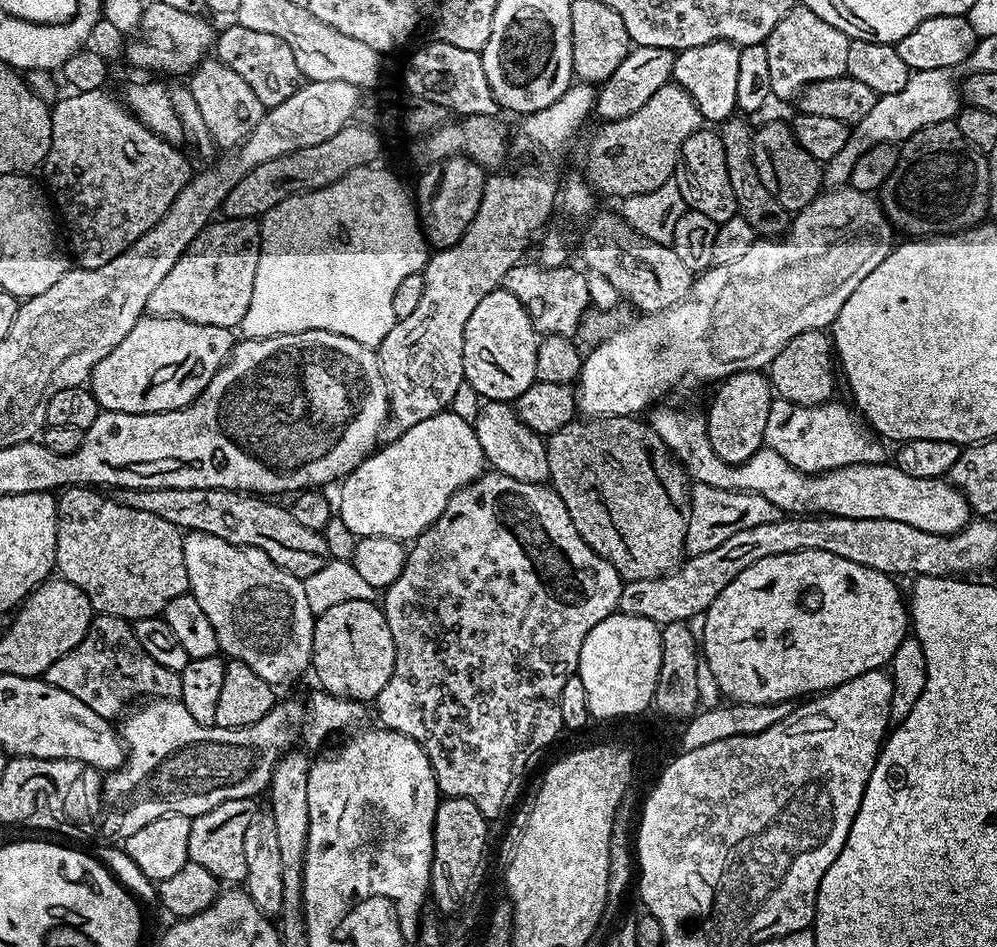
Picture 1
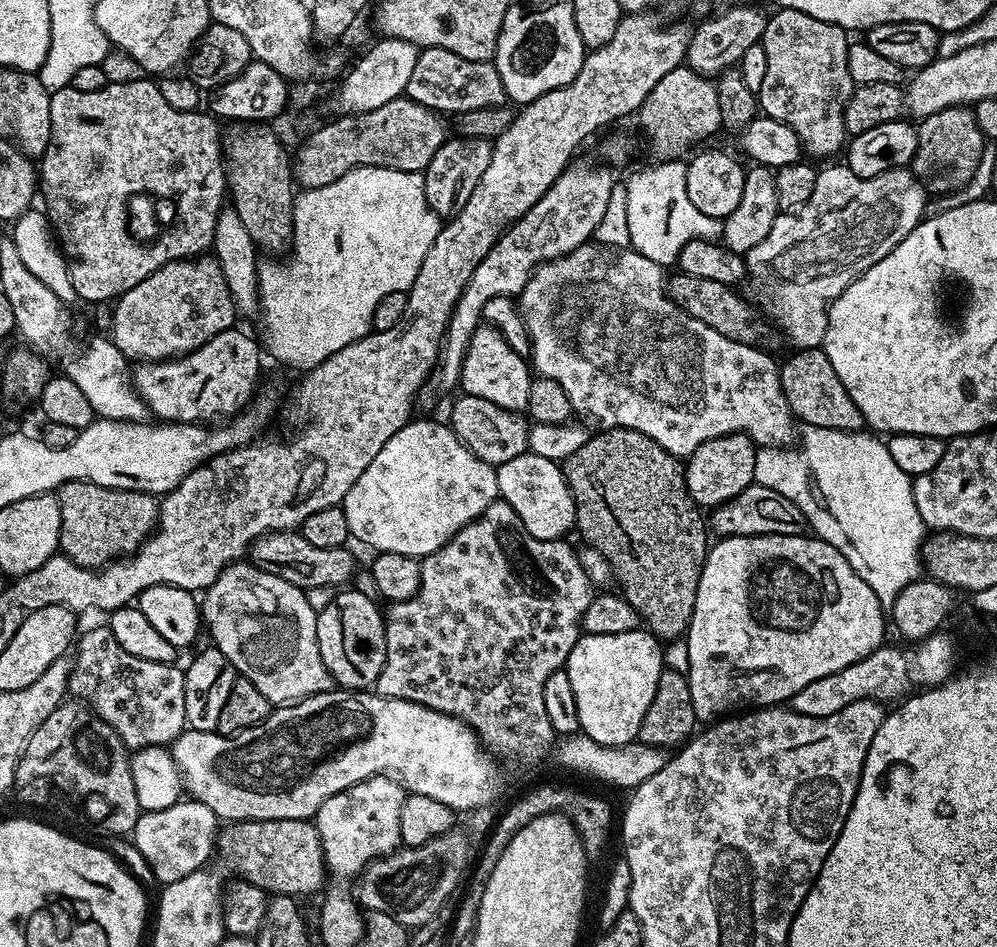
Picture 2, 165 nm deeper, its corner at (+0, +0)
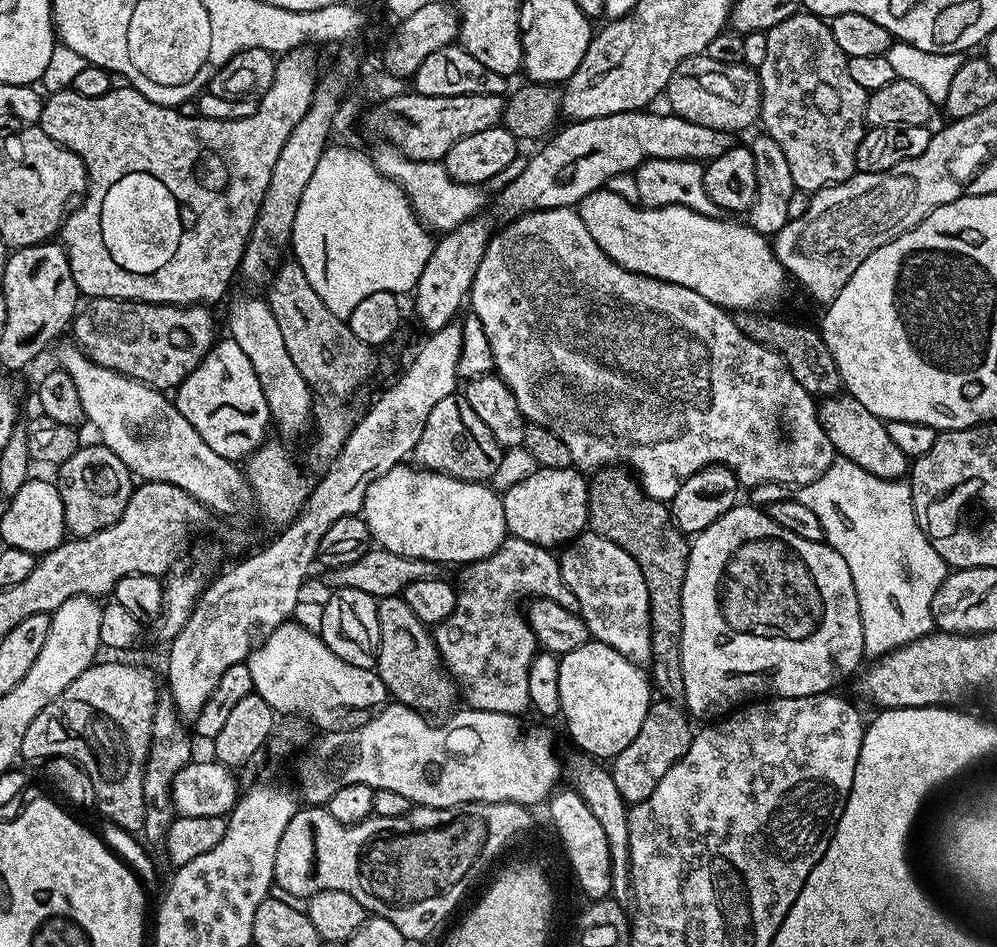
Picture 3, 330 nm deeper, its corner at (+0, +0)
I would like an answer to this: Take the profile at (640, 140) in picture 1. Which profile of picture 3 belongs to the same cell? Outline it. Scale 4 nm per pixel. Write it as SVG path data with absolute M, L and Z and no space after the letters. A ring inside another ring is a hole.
M707 54L686 58L676 68L676 73L670 78L666 89L668 104L673 113L690 122L698 122L698 126L710 126L714 130L739 134L743 128L748 128L752 123L760 120L760 78L755 68L747 64L727 64L714 62Z

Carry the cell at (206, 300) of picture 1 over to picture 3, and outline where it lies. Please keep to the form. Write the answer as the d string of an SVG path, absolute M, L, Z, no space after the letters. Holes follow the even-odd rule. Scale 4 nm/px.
M98 296L89 299L77 311L70 332L76 335L73 336L75 343L95 364L126 374L152 388L175 390L200 365L217 339L212 311L202 304L173 306Z

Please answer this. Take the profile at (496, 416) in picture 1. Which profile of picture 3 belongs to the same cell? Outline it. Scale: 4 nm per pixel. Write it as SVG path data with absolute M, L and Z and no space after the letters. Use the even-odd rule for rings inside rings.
M537 468L529 478L503 491L503 513L509 533L531 544L555 548L577 538L587 527L588 485L579 469Z

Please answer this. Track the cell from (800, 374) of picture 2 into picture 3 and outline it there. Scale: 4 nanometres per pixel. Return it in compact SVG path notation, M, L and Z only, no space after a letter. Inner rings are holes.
M847 394L825 396L819 401L818 415L822 430L826 430L826 438L830 438L832 451L837 457L862 466L862 470L870 470L883 480L898 480L907 477L910 472L910 458L898 450L897 444L890 439L886 431L886 423L879 420L858 398Z

